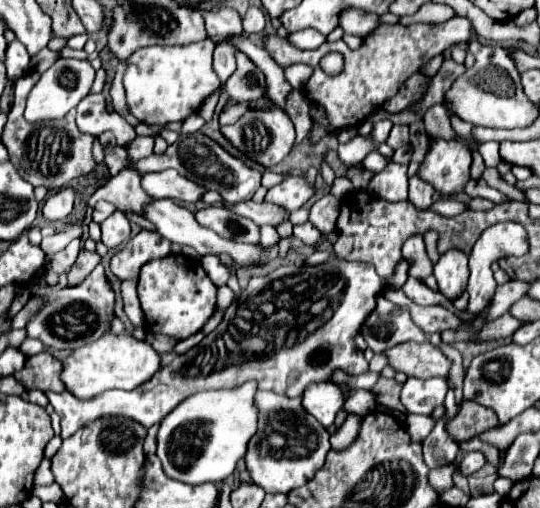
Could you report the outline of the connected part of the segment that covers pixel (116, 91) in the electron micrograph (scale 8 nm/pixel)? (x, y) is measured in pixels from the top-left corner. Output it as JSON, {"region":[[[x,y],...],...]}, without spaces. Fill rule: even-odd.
{"region":[[[127,60],[119,62],[116,68],[116,74],[110,88],[110,96],[112,98],[112,106],[115,111],[127,110],[126,95],[123,87],[123,76],[127,70]]]}

